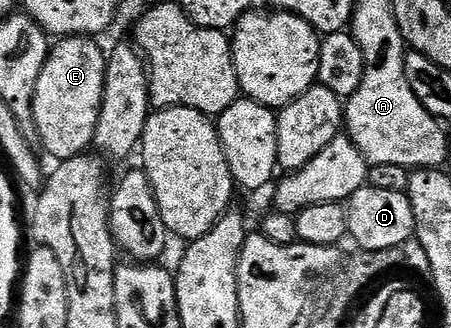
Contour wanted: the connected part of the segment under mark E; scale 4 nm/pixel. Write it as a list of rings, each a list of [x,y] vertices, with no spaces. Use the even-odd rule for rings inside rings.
[[[87,35],[56,40],[50,46],[47,62],[39,72],[35,93],[31,96],[31,116],[38,140],[43,140],[44,147],[55,156],[56,162],[86,154],[95,139],[99,108],[103,102],[103,84],[107,78],[107,57],[91,41],[94,40]]]

